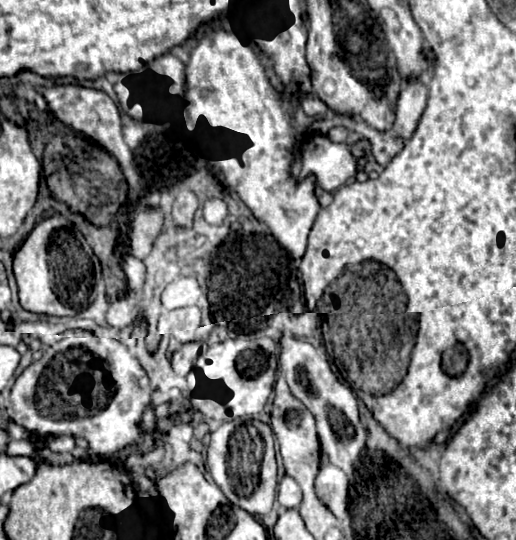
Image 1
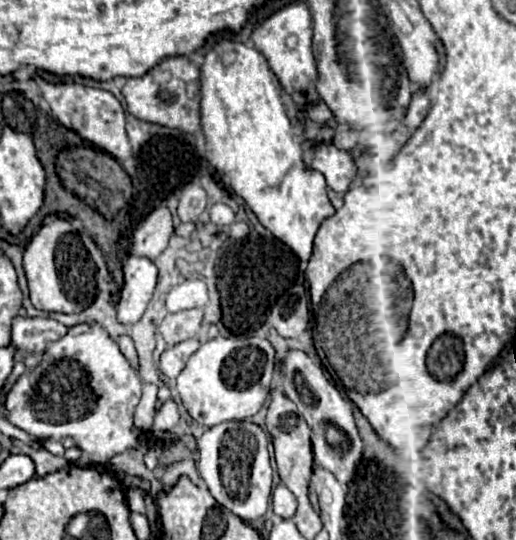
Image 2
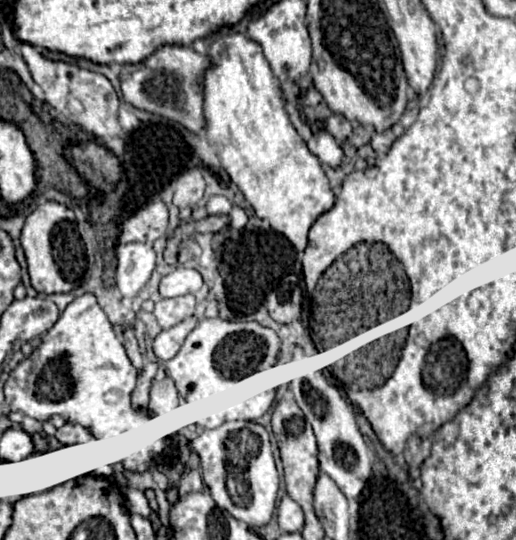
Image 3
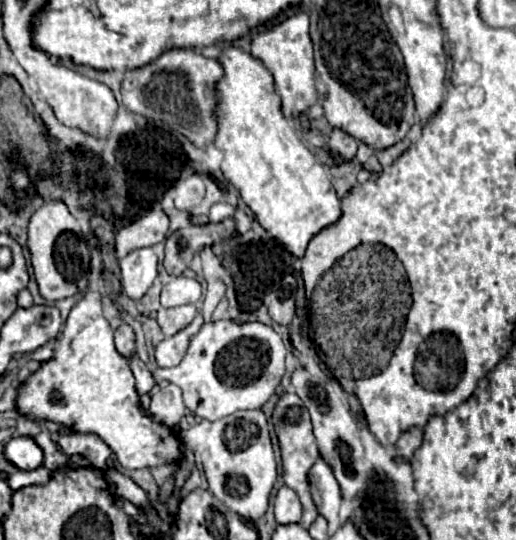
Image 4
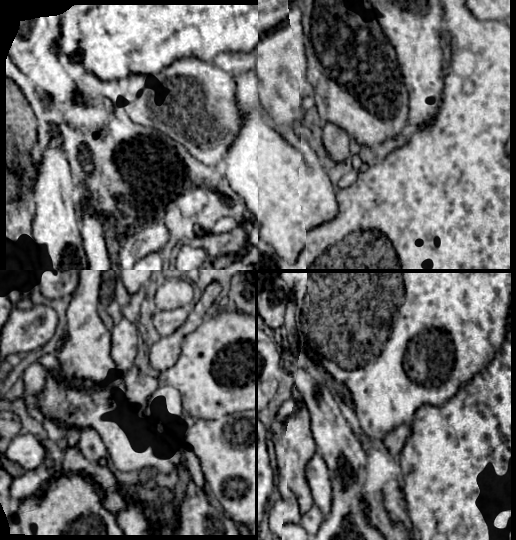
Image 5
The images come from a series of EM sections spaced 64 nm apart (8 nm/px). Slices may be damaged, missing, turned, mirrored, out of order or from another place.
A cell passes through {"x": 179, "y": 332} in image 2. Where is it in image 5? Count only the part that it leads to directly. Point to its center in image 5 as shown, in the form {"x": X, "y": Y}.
{"x": 168, "y": 322}

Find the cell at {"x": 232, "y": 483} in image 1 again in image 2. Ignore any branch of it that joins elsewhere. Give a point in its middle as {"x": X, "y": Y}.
{"x": 236, "y": 465}

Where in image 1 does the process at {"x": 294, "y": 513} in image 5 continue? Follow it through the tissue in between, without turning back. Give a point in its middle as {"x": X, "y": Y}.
{"x": 289, "y": 491}

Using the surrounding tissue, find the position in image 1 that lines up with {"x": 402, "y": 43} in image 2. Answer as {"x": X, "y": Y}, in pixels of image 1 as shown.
{"x": 395, "y": 48}

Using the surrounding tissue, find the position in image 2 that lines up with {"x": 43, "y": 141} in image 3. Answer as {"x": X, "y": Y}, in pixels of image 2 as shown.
{"x": 47, "y": 156}

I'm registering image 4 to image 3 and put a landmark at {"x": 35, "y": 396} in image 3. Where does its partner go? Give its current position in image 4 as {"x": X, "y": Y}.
{"x": 40, "y": 408}

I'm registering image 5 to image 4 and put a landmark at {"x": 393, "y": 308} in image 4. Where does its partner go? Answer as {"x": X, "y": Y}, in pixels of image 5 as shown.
{"x": 387, "y": 303}

